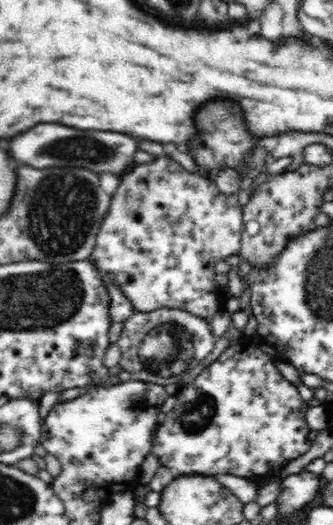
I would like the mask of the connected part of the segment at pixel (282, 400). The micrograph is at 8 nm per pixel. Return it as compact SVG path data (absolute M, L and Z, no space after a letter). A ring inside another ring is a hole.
M246 340L229 345L175 397L175 408L162 415L152 442L152 454L157 457L160 466L171 470L175 477L185 474L233 474L248 479L266 477L307 454L313 444L307 439L310 429L305 419L305 412L310 406L301 399L297 387L277 370L273 358L263 352L257 343Z

